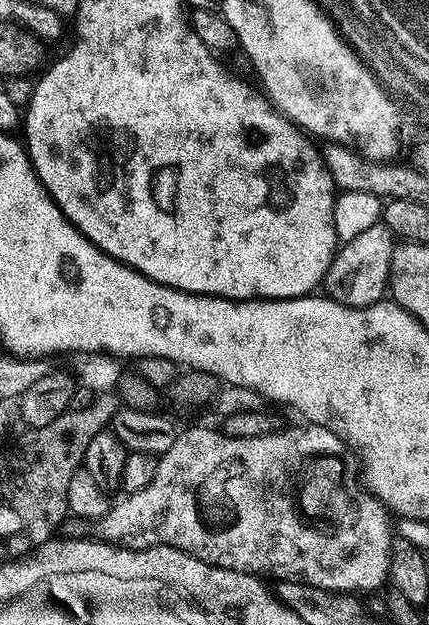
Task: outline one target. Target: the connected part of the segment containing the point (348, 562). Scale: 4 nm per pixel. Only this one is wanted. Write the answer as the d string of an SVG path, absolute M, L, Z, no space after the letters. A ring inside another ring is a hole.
M299 425L292 426L289 430L281 428L270 436L258 436L254 440L238 440L225 433L224 440L220 440L221 431L216 428L211 430L208 426L192 426L189 430L181 429L177 433L174 444L170 444L170 448L165 454L159 455L160 463L158 464L158 472L154 472L154 480L150 480L150 484L146 484L146 488L121 497L122 500L117 506L116 503L109 505L106 516L95 519L95 537L101 542L108 542L111 546L125 550L145 550L155 546L173 546L211 566L226 568L243 574L255 574L263 576L265 579L276 578L275 580L280 582L301 582L306 585L313 585L316 589L343 592L379 591L389 581L389 570L392 566L394 535L388 531L389 511L377 498L372 497L362 485L361 479L358 477L357 459L337 434L330 432L325 426ZM220 462L236 462L238 464L238 472L234 472L236 478L230 480L228 490L192 490L194 474L206 474L208 470L214 470Z

